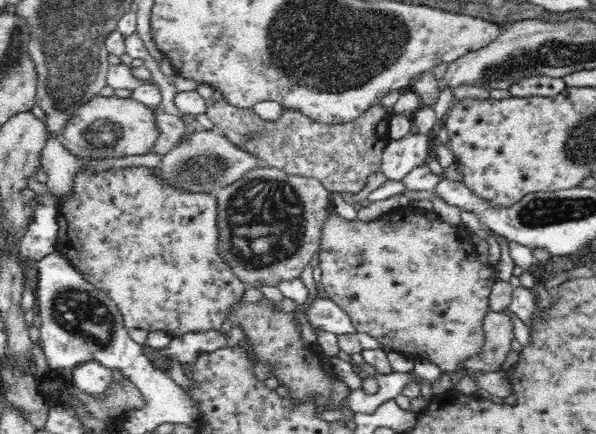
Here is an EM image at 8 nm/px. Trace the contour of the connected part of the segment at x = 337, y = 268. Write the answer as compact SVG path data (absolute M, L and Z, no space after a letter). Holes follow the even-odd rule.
M413 203L372 221L343 219L334 206L327 211L316 252L323 295L347 314L356 331L369 335L382 347L427 358L442 372L463 369L458 365L460 360L475 353L483 343L481 319L490 310L488 296L497 277L494 267L479 261L480 255L462 227L451 226L441 218L424 213ZM355 249L365 251L363 261L353 257Z

